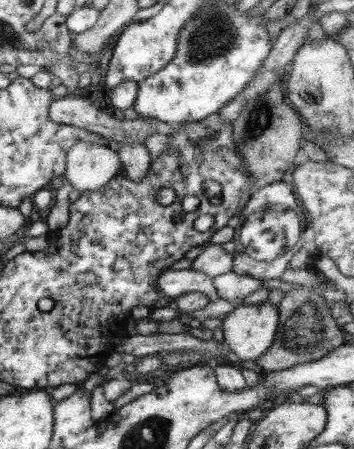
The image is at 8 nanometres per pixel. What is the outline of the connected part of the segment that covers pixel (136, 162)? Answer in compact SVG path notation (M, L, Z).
M120 142L120 150L118 157L122 161L123 170L122 174L126 175L127 179L134 182L140 182L146 174L150 172L152 166L152 157L145 144L142 142Z

